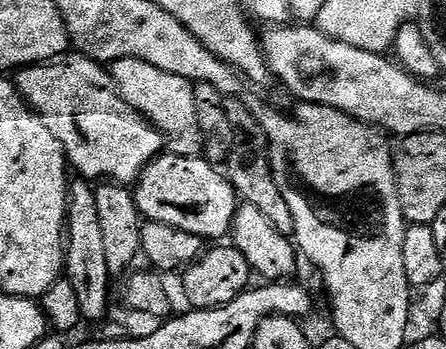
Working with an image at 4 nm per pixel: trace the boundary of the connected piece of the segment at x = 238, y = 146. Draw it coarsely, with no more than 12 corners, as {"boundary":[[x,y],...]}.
{"boundary":[[226,97],[235,148],[225,165],[242,203],[290,237],[293,213],[271,169],[267,135]]}

